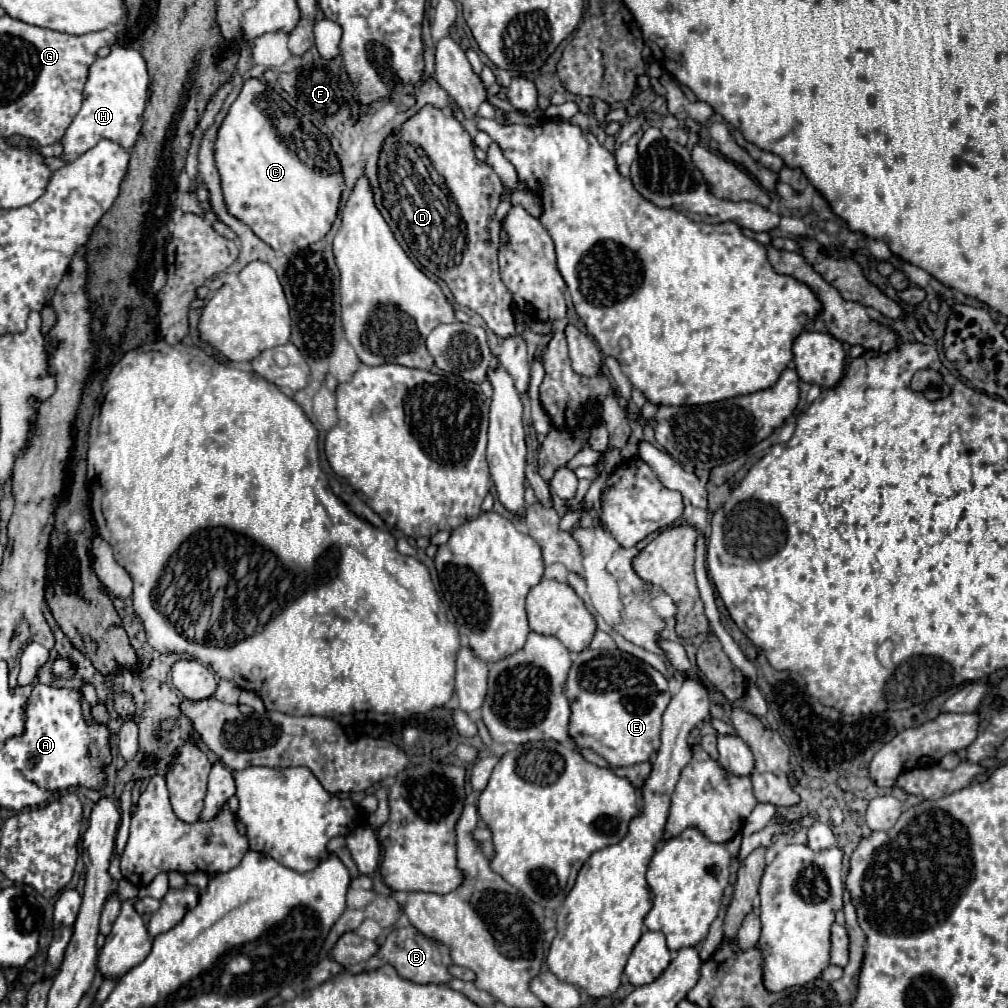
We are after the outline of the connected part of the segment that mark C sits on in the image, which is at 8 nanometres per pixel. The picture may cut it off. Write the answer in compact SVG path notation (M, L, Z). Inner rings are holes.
M257 78L245 80L213 144L227 212L247 224L265 244L285 254L319 242L333 226L345 176L331 142Z

